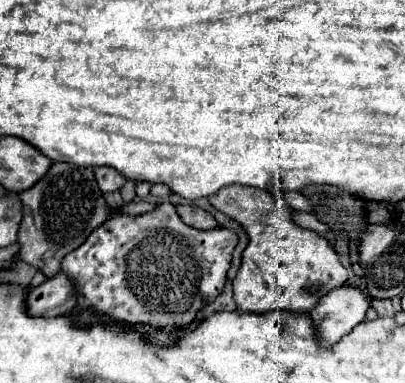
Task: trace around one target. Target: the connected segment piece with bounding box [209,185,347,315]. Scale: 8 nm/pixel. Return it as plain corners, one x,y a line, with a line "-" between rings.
229,185
211,195
209,203
239,221
249,235
241,269
233,279
233,299
239,311
259,315
269,311
305,313
323,295
347,281
347,269
341,265
329,241
315,231
297,227
291,221
293,211
281,197
273,197
257,187

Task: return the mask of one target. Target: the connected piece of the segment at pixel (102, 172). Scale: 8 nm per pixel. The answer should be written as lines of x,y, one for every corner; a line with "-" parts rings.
95,167
95,179
97,179
99,189
101,189
103,193
117,191
117,189
121,189
121,187
125,185
125,181
127,181
119,171
115,171
115,169
111,169
111,167

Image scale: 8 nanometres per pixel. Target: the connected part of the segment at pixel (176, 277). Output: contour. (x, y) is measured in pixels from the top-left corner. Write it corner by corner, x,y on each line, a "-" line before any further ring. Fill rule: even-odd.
161,203
155,211
135,217
111,215
107,223
97,227
81,247
61,261
61,269
71,283
75,283
77,307
93,309
95,313
107,315
123,325
151,325
155,329
175,331
193,323
197,313
221,295
237,241
239,237
229,229
191,229
179,219
171,203

